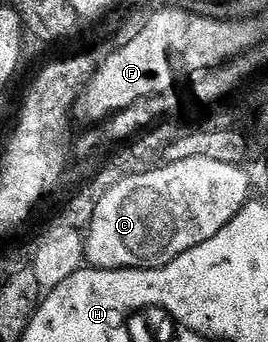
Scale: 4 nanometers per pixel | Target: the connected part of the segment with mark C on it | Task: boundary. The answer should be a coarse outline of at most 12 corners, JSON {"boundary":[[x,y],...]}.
{"boundary":[[242,165],[122,177],[85,230],[85,264],[159,269],[251,200]]}

